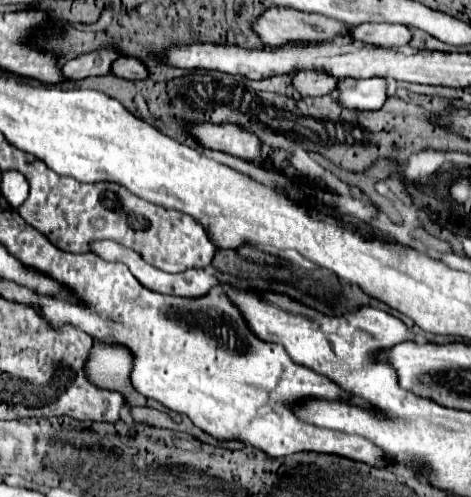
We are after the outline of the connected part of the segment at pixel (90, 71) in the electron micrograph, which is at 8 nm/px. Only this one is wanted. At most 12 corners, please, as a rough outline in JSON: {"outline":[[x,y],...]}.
{"outline":[[98,48],[64,62],[70,80],[106,76],[116,48]]}

